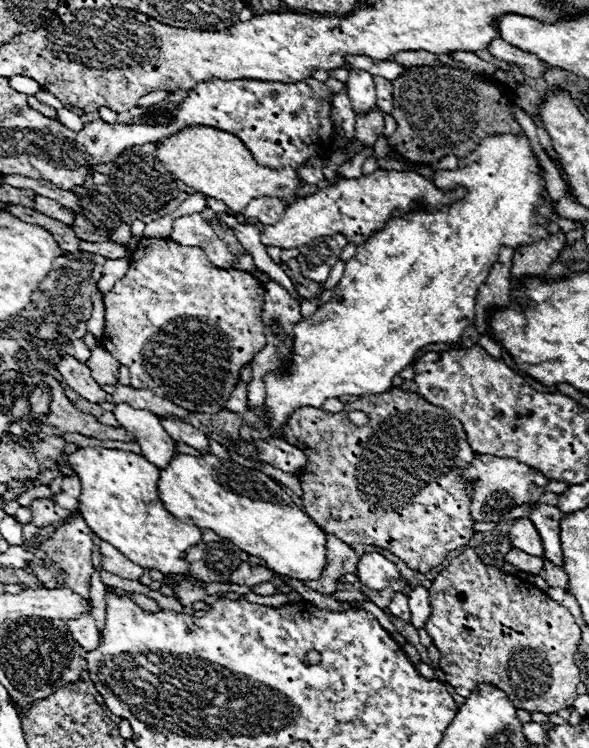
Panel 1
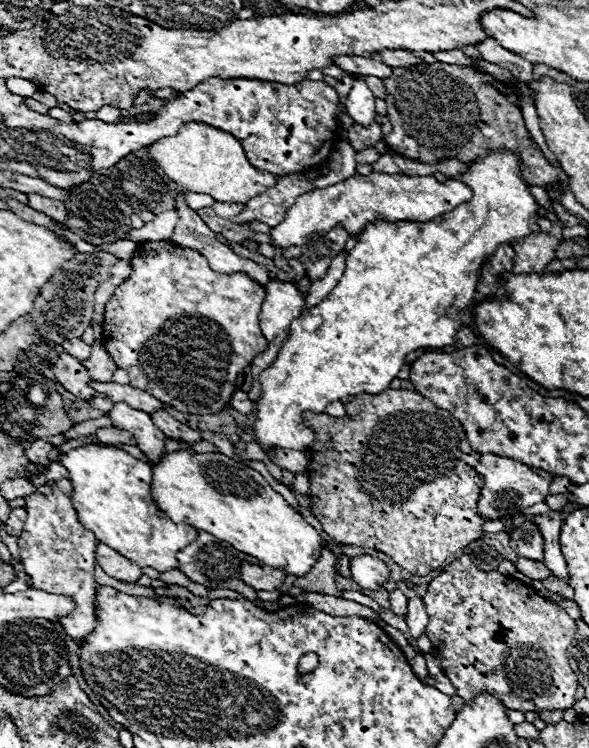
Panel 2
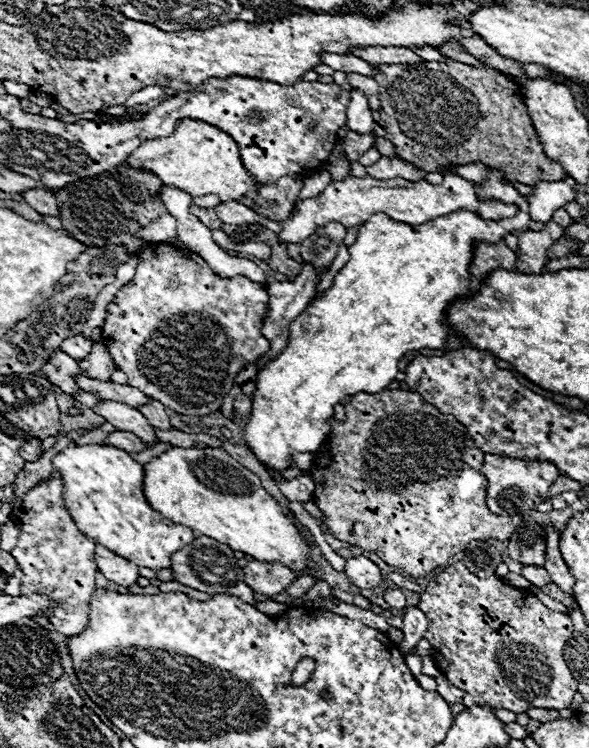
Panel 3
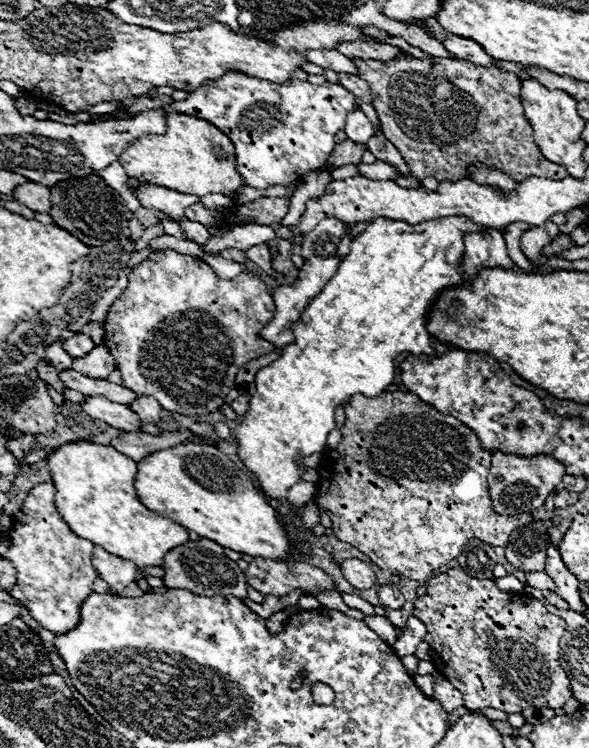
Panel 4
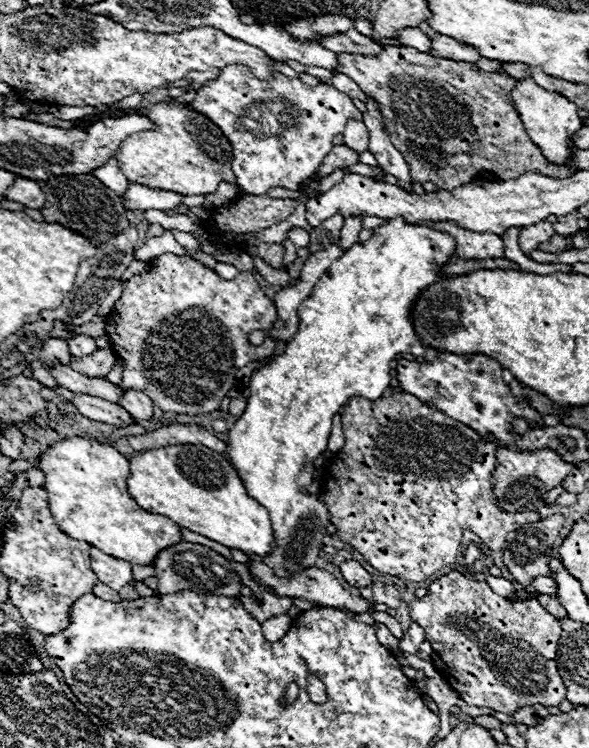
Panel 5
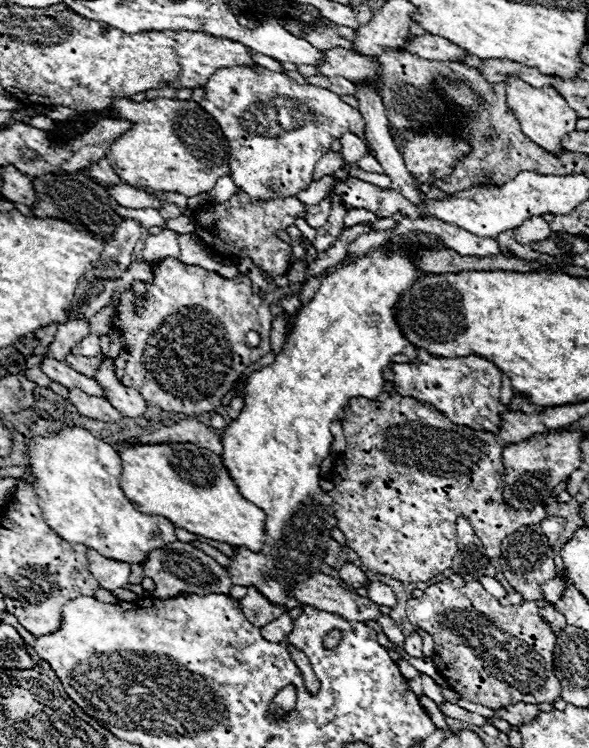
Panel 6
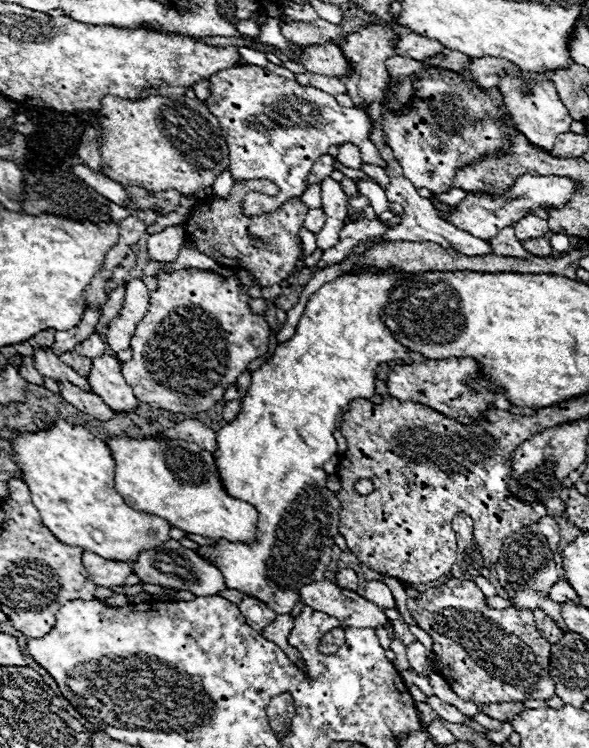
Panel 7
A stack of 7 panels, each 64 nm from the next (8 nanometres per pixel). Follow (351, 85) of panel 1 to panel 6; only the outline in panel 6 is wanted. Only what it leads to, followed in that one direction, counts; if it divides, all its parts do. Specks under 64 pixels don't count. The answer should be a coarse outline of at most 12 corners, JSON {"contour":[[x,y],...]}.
{"contour":[[354,134],[340,138],[342,158],[356,166],[366,154],[366,144]]}

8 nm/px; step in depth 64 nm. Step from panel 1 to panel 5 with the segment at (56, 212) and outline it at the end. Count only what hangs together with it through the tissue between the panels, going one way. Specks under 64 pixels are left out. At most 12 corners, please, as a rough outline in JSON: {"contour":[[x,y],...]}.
{"contour":[[14,178],[4,196],[40,210],[44,194],[34,180]]}

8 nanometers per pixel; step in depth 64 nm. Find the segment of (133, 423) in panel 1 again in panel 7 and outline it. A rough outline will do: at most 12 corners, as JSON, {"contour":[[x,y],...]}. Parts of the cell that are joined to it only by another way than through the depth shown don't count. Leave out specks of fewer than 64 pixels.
{"contour":[[60,380],[60,396],[94,418],[114,412],[94,392]]}

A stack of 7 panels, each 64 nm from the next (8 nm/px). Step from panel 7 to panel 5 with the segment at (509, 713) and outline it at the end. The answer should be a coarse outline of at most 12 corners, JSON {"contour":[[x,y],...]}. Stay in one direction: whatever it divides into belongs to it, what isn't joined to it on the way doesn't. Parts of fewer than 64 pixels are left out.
{"contour":[[522,706],[512,714],[516,724],[532,726],[544,714],[546,706]]}

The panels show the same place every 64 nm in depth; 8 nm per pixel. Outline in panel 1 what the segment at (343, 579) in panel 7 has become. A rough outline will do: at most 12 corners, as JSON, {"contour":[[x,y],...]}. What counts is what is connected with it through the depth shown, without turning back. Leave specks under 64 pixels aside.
{"contour":[[364,554],[356,576],[382,590],[400,572],[380,554]]}

